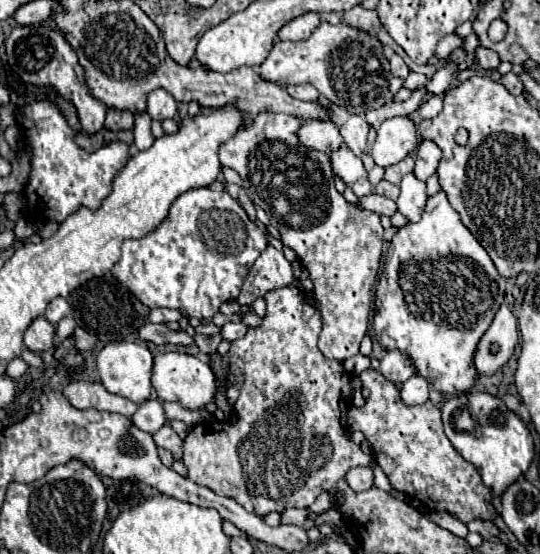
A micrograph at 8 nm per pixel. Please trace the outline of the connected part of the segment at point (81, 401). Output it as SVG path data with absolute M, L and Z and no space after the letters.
M71 380L69 384L65 384L63 388L63 396L69 400L69 404L73 408L79 410L87 410L87 408L95 408L95 410L107 410L107 412L117 412L123 414L127 418L131 418L135 414L135 404L109 394L103 384L99 382L83 382L83 380Z

